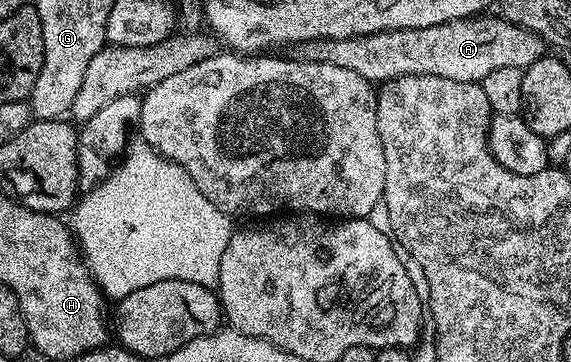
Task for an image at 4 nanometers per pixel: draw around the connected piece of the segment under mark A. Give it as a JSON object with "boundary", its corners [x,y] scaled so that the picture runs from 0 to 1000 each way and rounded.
{"boundary":[[[856,44],[806,50],[783,66],[762,66],[755,77],[713,77],[536,116],[525,130],[524,149],[529,163],[545,171],[615,188],[615,199],[629,199],[629,210],[655,232],[671,232],[685,215],[704,215],[715,204],[753,204],[776,210],[783,221],[842,229],[846,210],[853,210],[853,199],[867,199],[867,188],[918,193],[937,177],[937,166],[956,157],[958,122],[940,94],[876,44],[849,47]]]}

